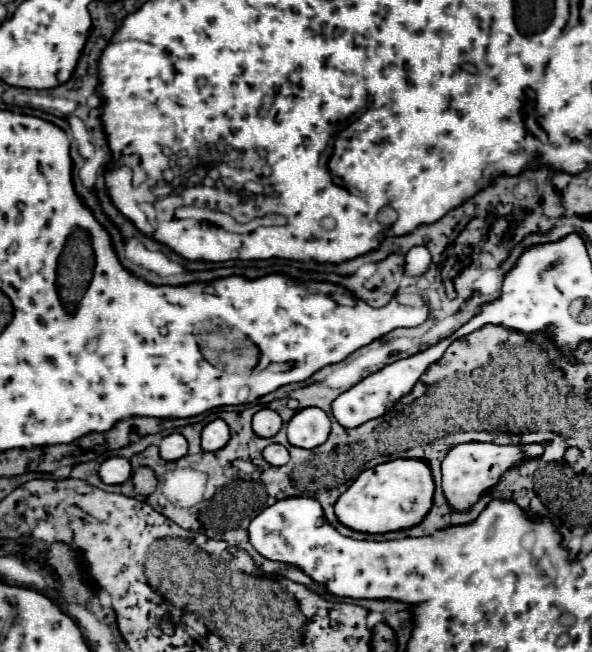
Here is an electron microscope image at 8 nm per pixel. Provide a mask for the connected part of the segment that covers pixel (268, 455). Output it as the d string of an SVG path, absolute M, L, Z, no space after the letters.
M269 444L265 450L263 450L263 458L273 464L273 466L283 466L289 462L289 452L285 446L281 444Z

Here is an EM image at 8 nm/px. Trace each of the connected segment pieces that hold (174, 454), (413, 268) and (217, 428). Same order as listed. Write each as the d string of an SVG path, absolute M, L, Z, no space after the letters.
M173 432L173 434L169 434L169 436L165 436L165 438L161 440L159 452L161 452L161 458L163 458L163 460L175 462L175 460L179 460L181 456L187 454L187 440L185 440L181 434Z
M413 246L407 256L405 256L405 268L407 268L407 274L411 276L417 276L417 274L423 274L427 270L431 262L431 254L425 246Z
M217 418L203 428L203 434L201 434L201 448L203 450L215 452L215 450L223 448L227 442L229 442L229 426L225 424L225 420Z

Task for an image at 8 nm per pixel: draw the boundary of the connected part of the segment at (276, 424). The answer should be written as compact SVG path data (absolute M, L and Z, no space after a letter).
M263 408L253 416L253 432L257 436L263 436L263 438L275 436L279 432L281 424L283 424L281 416L271 408Z

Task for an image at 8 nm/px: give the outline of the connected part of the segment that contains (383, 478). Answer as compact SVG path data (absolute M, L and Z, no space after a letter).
M395 458L395 460L389 460L389 462L375 466L373 470L361 472L357 476L357 480L339 496L339 500L335 504L335 514L343 526L357 530L357 532L365 532L365 534L397 532L397 530L413 528L425 520L425 516L433 508L433 494L435 494L435 482L433 482L431 466L425 460Z

